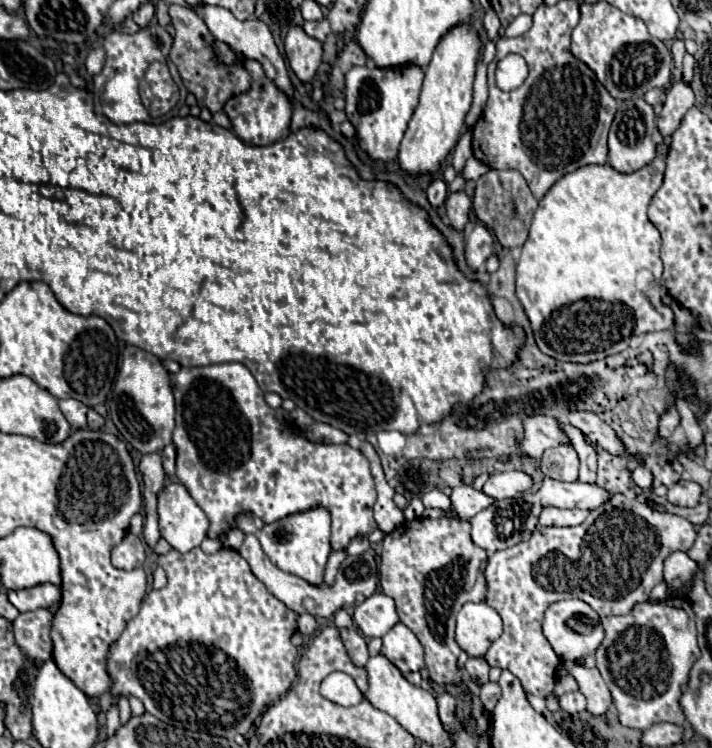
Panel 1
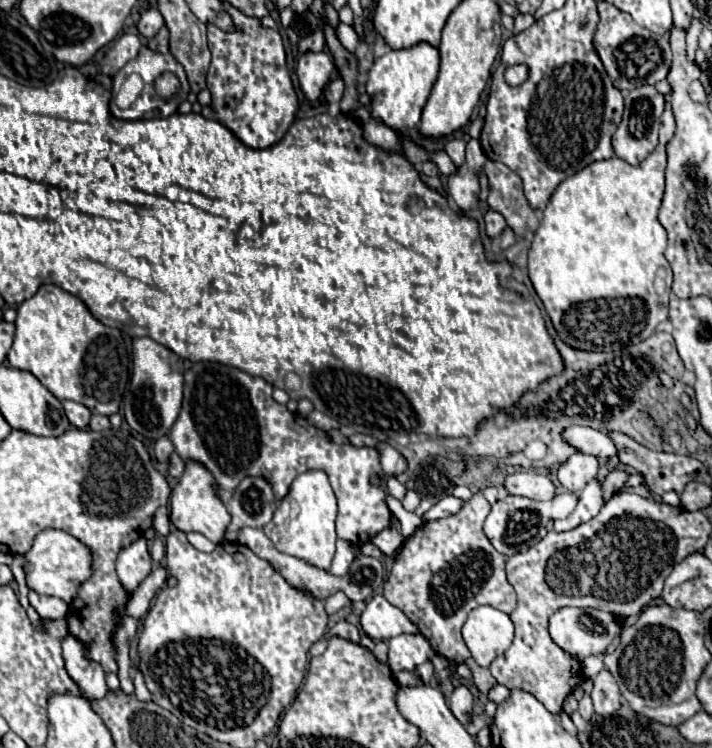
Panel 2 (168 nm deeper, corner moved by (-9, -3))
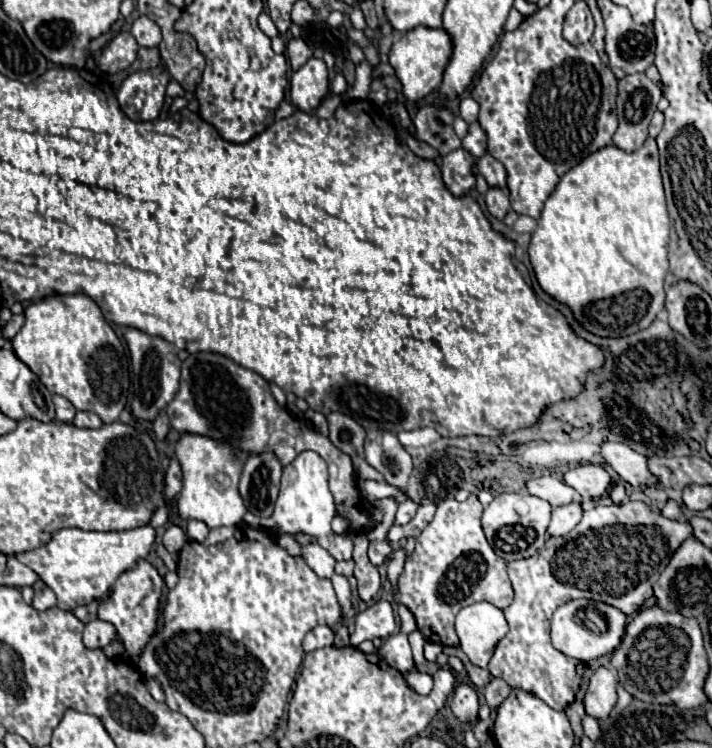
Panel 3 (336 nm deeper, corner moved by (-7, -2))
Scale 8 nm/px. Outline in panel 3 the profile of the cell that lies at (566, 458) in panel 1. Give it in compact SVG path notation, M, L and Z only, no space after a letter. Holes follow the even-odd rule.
M579 465L565 473L565 483L571 485L583 499L599 499L613 485L611 475L603 465Z

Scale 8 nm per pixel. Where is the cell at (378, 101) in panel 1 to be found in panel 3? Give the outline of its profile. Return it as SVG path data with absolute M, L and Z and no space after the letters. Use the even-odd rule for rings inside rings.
M415 27L407 33L403 33L401 39L397 39L389 51L389 63L395 67L397 77L403 83L403 95L409 101L419 101L443 79L443 71L447 67L447 59L451 59L451 35L443 31L443 27L431 31L431 27Z

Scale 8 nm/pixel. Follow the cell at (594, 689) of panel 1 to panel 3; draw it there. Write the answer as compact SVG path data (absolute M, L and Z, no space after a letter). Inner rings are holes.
M599 667L591 677L585 699L583 699L587 715L591 715L595 719L609 717L611 709L617 703L615 687L617 687L617 677L609 669Z

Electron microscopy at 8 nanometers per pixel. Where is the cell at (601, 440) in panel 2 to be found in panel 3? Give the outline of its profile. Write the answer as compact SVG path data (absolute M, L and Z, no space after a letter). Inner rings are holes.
M603 443L601 445L601 455L605 461L619 473L623 481L627 481L633 487L641 485L655 485L657 479L647 471L647 457L639 455L631 447L623 443Z

